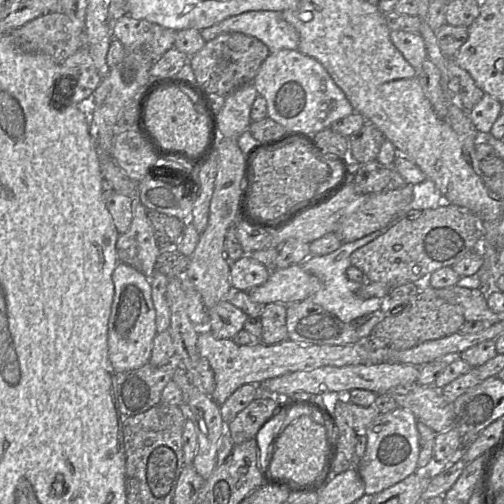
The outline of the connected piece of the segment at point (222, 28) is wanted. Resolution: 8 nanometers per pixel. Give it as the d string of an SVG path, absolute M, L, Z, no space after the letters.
M248 11L200 30L205 42L228 32L255 37L268 47L270 53L283 49L298 50L299 34L279 11Z

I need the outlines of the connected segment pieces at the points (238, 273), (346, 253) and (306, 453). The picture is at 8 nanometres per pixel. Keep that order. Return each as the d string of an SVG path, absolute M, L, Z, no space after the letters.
M247 254L230 263L230 282L233 291L248 292L252 288L264 284L270 273L269 269Z
M391 225L356 241L343 243L340 248L330 254L323 256L310 256L302 263L296 264L300 265L305 271L315 275L321 281L321 288L311 297L311 301L333 313L344 323L350 323L359 317L381 311L382 299L361 299L356 295L357 290L362 286L362 284L349 280L346 276L346 270L351 266L351 254L384 234L390 226Z
M307 416L300 417L283 429L271 462L270 474L295 482L311 483L320 476L325 465L326 453L327 436L323 427Z

